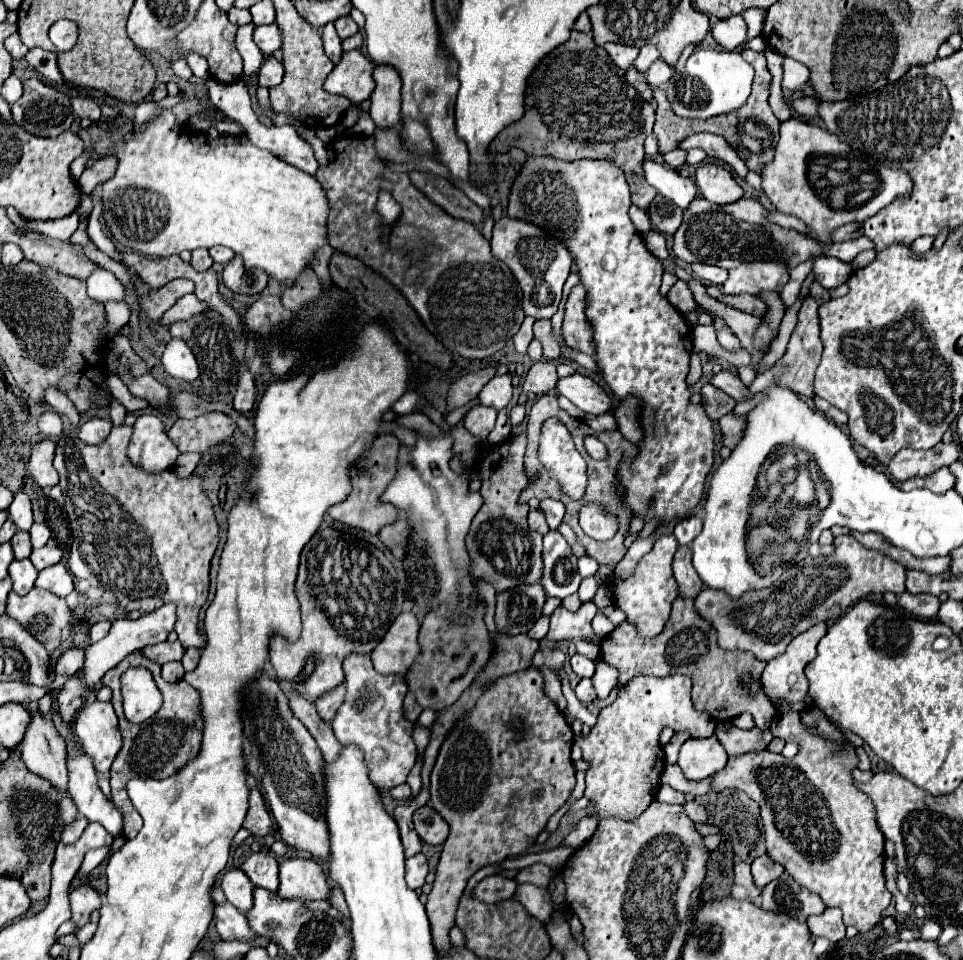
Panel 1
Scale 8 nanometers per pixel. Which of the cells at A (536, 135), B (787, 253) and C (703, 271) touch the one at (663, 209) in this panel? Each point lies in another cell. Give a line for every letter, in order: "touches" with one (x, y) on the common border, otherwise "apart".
A: touches (651, 201)
B: touches (680, 223)
C: apart

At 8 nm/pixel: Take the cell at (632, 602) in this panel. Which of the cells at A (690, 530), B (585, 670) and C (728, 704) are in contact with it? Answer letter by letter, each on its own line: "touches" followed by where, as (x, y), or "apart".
A: touches (676, 538)
B: apart
C: touches (655, 635)

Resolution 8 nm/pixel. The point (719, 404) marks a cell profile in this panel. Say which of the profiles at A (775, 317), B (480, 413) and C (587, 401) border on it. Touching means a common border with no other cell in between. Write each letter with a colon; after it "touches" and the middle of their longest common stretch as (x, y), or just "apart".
A: apart
B: apart
C: apart

